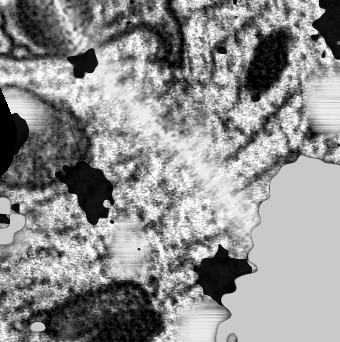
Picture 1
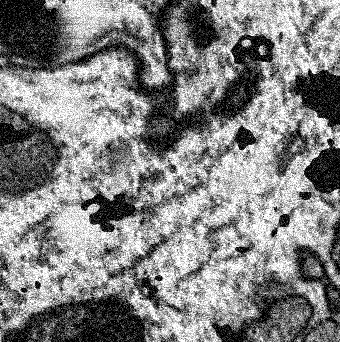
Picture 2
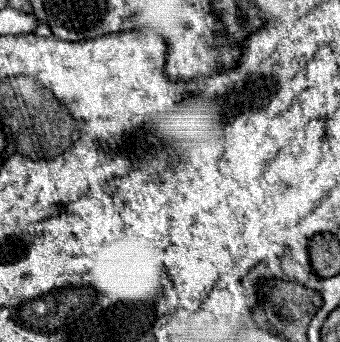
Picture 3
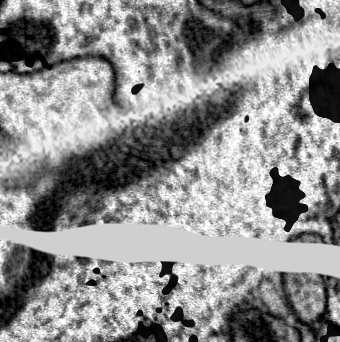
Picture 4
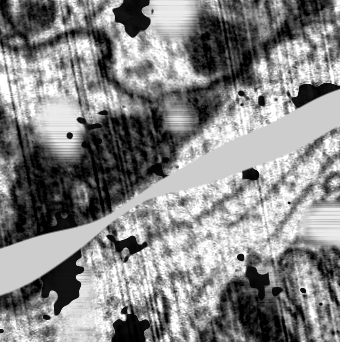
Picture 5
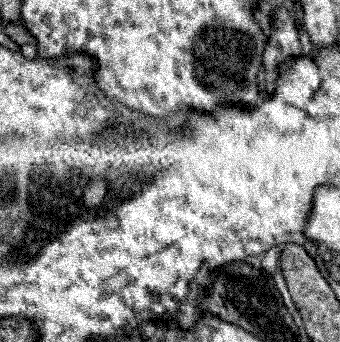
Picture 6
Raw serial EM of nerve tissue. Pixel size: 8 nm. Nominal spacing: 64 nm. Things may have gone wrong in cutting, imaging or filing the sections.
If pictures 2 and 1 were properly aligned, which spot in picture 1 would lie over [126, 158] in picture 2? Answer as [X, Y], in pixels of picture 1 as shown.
[150, 150]

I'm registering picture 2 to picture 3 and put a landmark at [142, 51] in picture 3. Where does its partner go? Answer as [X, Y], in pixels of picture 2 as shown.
[107, 73]

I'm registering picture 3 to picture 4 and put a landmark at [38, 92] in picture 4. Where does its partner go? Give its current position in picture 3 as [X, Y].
[82, 60]

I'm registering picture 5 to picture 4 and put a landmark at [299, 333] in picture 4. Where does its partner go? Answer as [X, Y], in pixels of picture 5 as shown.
[298, 313]

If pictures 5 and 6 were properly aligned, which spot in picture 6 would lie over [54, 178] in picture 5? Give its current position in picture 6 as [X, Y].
[69, 178]

